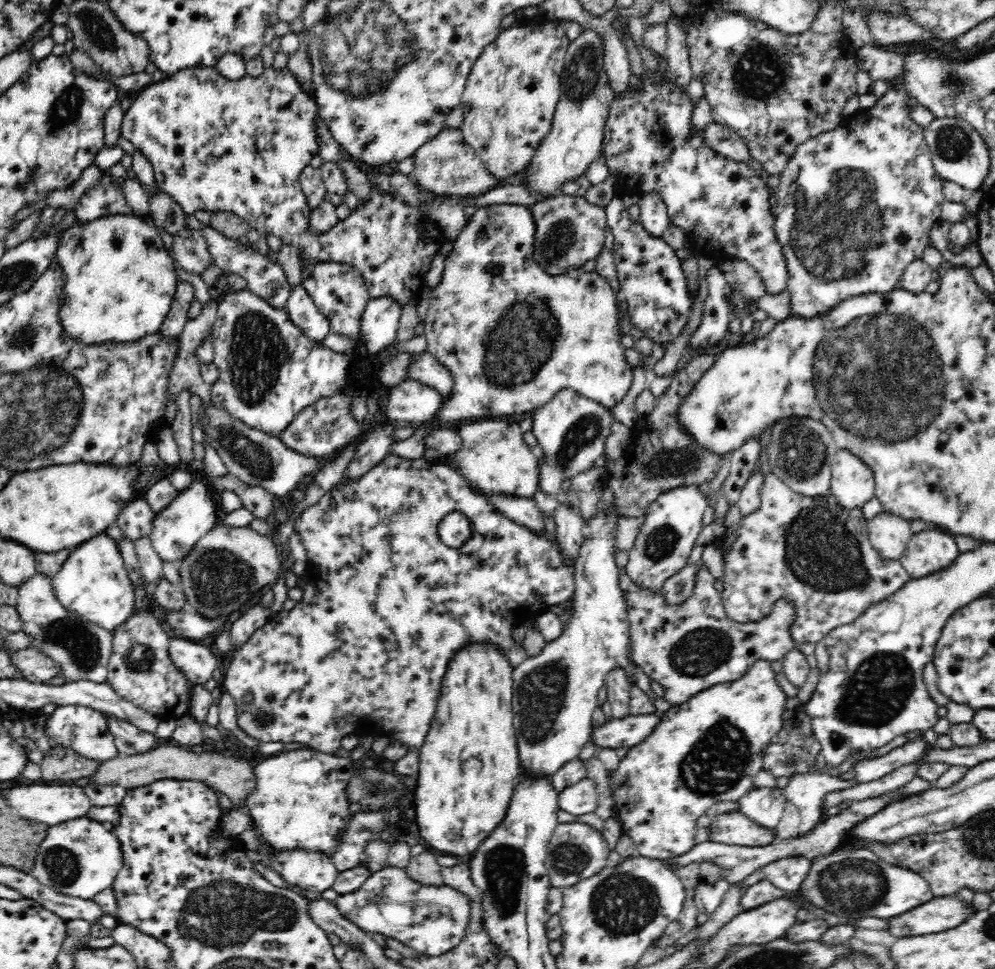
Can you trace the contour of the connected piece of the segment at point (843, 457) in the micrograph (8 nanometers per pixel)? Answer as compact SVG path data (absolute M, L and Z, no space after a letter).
M839 449L831 460L829 494L847 509L862 508L875 497L872 469L858 456Z

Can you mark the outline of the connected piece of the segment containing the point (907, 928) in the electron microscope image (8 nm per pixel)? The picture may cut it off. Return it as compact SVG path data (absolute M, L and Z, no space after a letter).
M934 897L932 900L888 919L888 933L902 938L936 934L959 926L971 918L977 909L964 907L958 897Z

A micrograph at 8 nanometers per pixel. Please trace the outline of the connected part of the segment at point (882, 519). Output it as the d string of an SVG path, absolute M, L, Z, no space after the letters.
M882 512L867 522L871 545L885 558L899 560L904 554L913 532L910 520Z

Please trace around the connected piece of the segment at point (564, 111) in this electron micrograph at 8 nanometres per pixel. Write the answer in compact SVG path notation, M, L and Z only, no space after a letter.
M588 28L572 41L566 50L564 62L565 69L561 74L561 94L559 96L558 105L554 108L554 118L552 118L552 126L550 132L542 138L542 142L538 142L538 148L534 152L534 156L530 158L528 166L524 173L524 178L519 181L522 187L526 187L526 191L530 195L540 195L542 198L552 197L560 193L561 188L567 183L575 181L587 171L587 168L597 159L601 150L602 140L605 136L606 118L608 118L608 110L610 110L615 94L613 88L608 82L606 72L602 69L602 56L604 49L600 35L596 35L594 30Z

